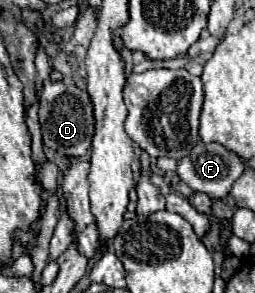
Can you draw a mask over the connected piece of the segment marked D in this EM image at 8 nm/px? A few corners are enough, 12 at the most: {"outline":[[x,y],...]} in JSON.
{"outline":[[45,81],[39,123],[45,147],[81,157],[91,147],[89,95]]}

